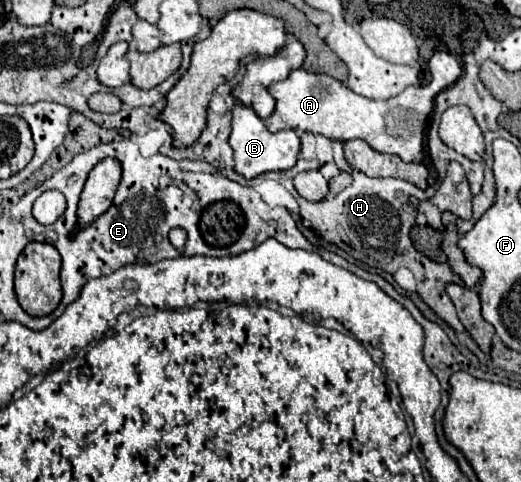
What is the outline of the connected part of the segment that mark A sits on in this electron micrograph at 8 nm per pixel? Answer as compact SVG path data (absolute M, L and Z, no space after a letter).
M298 68L298 70L292 70L290 76L284 82L272 84L270 92L276 98L276 110L264 122L266 122L266 128L270 132L278 132L278 130L284 130L284 128L296 128L296 130L302 130L302 132L322 134L326 138L340 140L340 142L348 142L352 138L362 138L378 152L398 154L404 162L412 162L422 152L424 126L426 126L426 120L428 120L428 102L432 98L432 104L434 104L436 94L442 92L442 90L444 88L430 88L430 84L428 86L408 86L398 96L380 102L380 100L368 100L368 98L352 92L348 86L334 80L332 76L312 74L312 72L306 72L304 68Z

